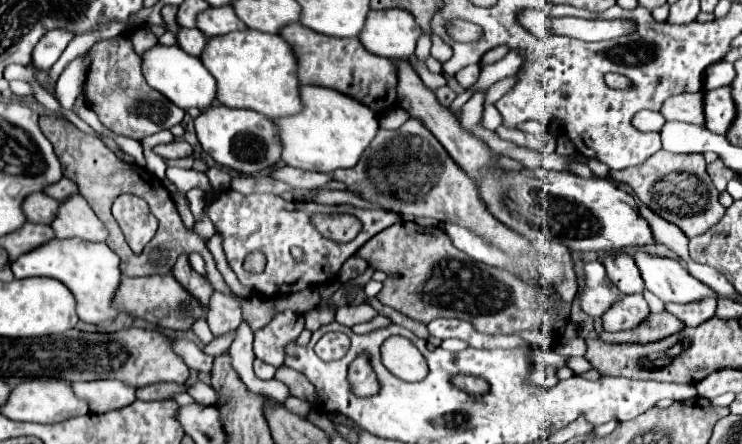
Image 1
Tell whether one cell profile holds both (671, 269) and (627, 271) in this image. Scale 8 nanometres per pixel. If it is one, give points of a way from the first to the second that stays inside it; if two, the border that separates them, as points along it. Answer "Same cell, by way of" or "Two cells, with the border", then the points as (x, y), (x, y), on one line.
Two cells, with the border (630, 253), (631, 256), (634, 258), (635, 264), (638, 266), (639, 272), (642, 274), (642, 279), (644, 285), (646, 286), (646, 290)

